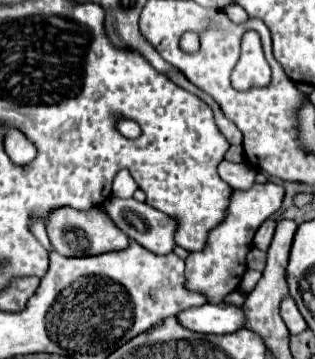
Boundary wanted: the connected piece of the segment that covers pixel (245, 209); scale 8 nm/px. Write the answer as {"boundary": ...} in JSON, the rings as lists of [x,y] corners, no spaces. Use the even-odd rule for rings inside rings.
{"boundary":[[[266,182],[266,184],[254,184],[250,190],[234,190],[228,216],[226,220],[214,228],[208,236],[206,250],[192,252],[186,258],[186,286],[190,290],[202,292],[210,304],[218,304],[224,300],[226,294],[230,294],[234,288],[238,288],[242,274],[246,272],[246,254],[252,248],[252,238],[258,226],[270,218],[274,212],[280,210],[284,200],[284,186]]]}

